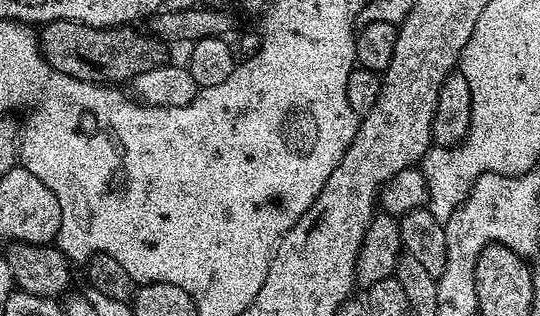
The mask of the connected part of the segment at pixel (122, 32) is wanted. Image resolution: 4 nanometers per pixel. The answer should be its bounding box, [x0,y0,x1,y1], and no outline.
[39,20,166,86]

